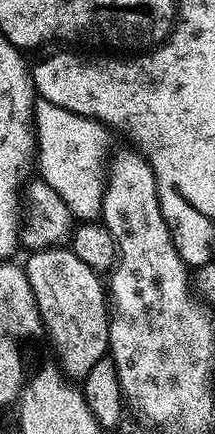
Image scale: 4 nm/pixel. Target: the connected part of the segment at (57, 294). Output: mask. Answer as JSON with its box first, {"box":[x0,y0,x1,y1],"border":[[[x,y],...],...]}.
{"box":[26,247,111,379],"border":[[[70,247],[40,249],[27,257],[26,278],[56,359],[68,377],[83,379],[110,352],[111,310],[103,278],[101,281],[96,270],[78,259]]]}

